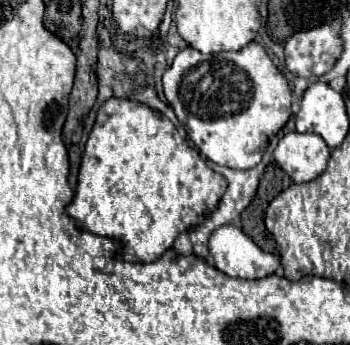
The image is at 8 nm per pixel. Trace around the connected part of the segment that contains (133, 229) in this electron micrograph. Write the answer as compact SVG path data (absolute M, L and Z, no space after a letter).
M111 97L97 111L95 125L81 157L75 197L65 211L83 229L121 241L127 253L125 261L151 263L173 245L181 231L195 227L203 219L203 213L215 207L215 201L219 201L219 193L223 193L223 189L227 189L225 177L207 167L201 155L185 143L167 117L145 103Z

